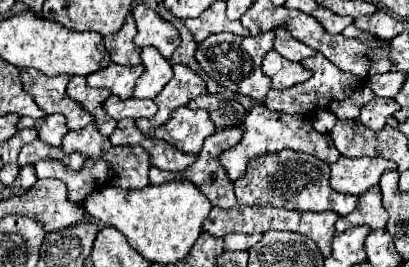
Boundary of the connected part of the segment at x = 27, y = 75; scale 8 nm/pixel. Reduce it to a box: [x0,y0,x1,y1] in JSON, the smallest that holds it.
[21,69,93,129]

